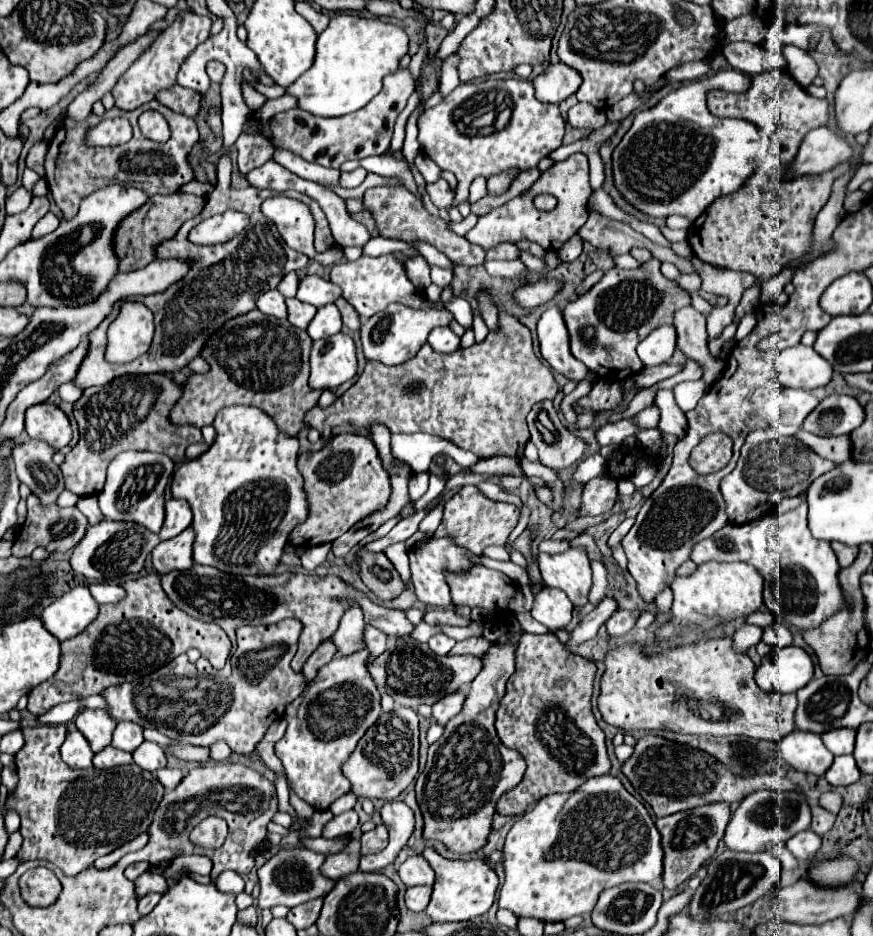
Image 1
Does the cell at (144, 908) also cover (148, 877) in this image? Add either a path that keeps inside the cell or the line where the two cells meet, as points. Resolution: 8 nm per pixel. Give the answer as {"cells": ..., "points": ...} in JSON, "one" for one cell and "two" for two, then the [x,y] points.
{"cells":"two","points":[[137,899],[143,898],[144,896],[146,896],[146,894],[149,893],[160,893],[161,895]]}

